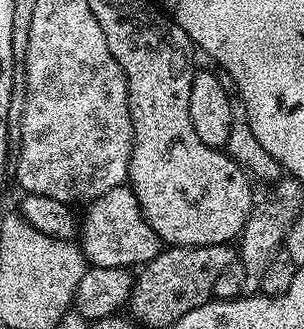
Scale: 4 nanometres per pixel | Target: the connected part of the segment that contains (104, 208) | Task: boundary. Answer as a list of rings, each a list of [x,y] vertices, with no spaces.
[[[128,184],[99,195],[94,201],[88,202],[86,209],[89,210],[85,218],[82,216],[79,221],[79,246],[90,266],[132,270],[133,265],[144,267],[148,261],[161,254],[162,239],[151,223],[147,223],[139,207],[139,199],[135,199]]]

